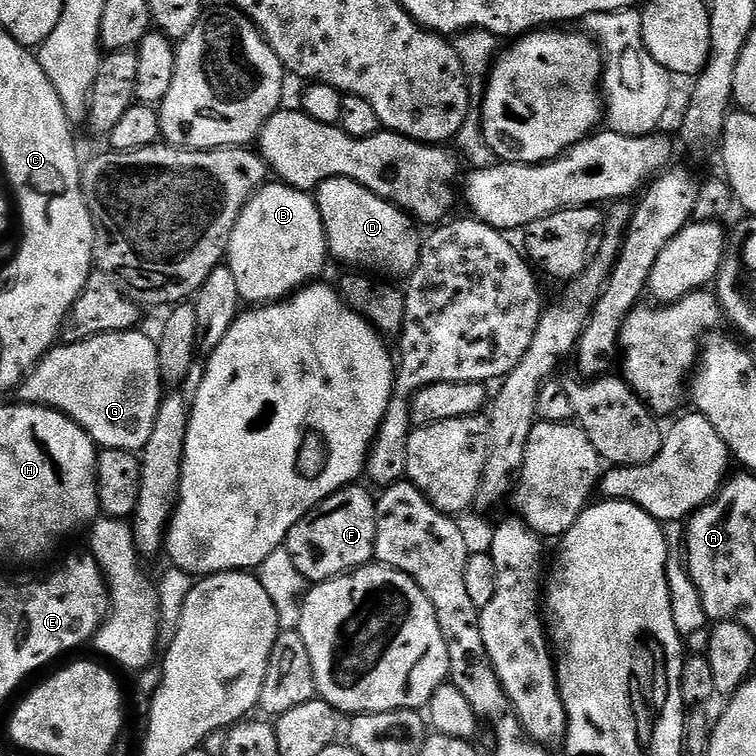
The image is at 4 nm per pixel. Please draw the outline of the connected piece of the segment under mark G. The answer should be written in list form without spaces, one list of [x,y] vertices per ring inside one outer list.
[[[140,331],[111,332],[77,344],[53,347],[20,381],[19,399],[66,414],[101,449],[143,452],[154,430],[154,418],[158,418],[162,381],[157,341]]]

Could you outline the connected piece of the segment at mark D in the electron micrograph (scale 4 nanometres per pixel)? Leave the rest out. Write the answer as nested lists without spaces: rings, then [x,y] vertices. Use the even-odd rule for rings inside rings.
[[[345,176],[330,178],[315,189],[314,199],[322,214],[331,259],[349,264],[349,269],[380,278],[407,278],[418,266],[422,232],[417,221],[395,204],[366,190]]]

